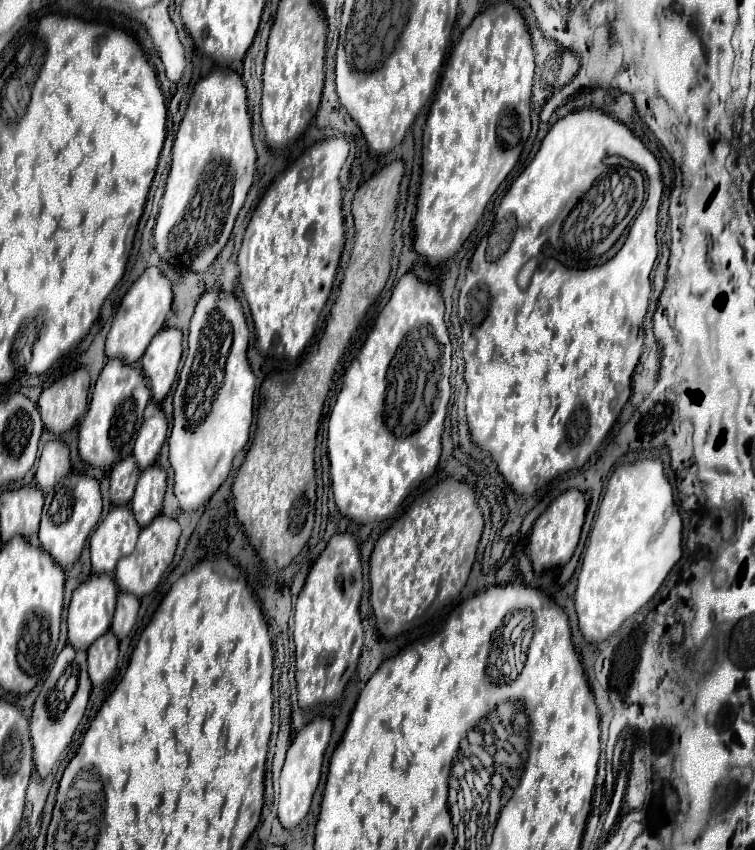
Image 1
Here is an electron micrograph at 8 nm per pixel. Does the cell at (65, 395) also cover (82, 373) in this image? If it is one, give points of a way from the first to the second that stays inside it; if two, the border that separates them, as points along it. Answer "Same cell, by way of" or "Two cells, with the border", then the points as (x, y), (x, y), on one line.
Same cell, by way of (73, 389)

